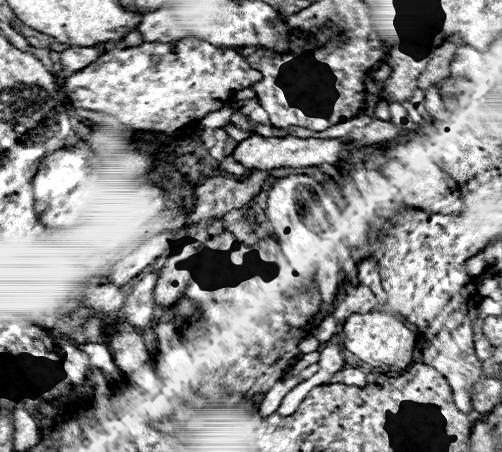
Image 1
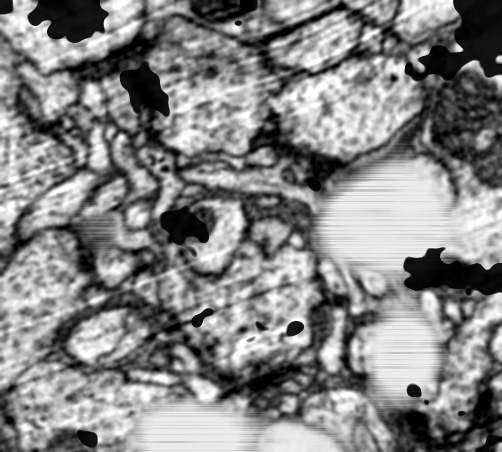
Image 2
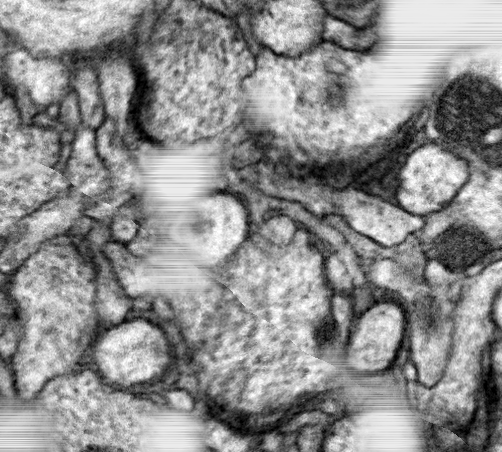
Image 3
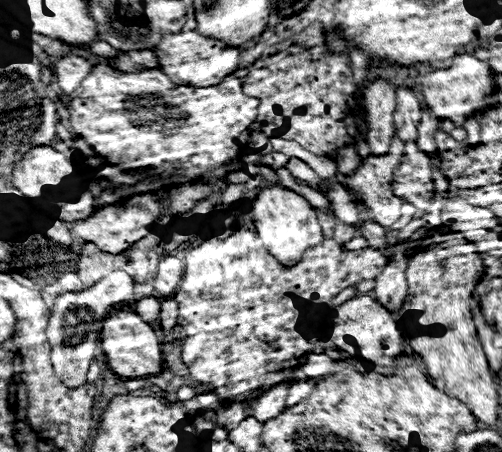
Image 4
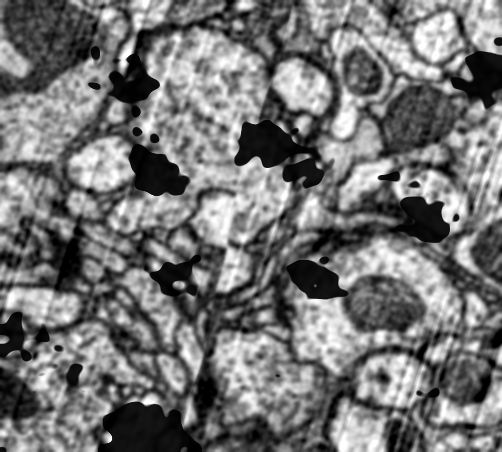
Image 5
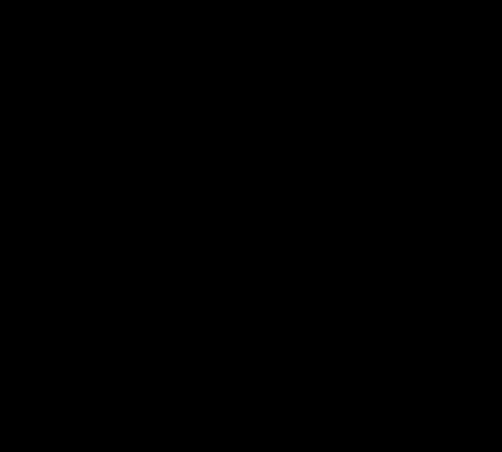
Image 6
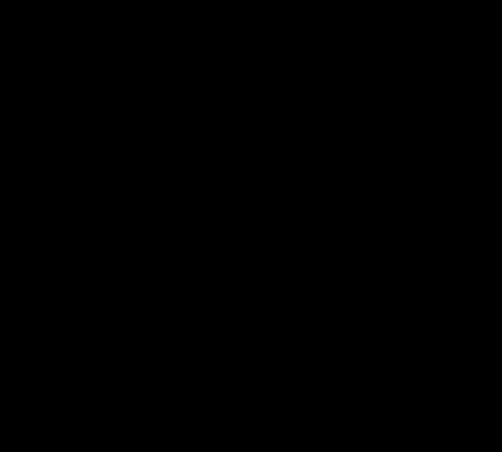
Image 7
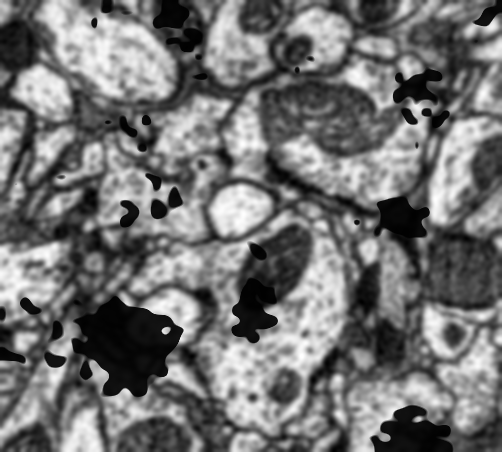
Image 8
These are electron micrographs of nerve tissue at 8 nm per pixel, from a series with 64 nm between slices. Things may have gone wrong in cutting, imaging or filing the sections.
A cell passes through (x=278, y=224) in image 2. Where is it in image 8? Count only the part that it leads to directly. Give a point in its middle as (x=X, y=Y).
(x=311, y=210)

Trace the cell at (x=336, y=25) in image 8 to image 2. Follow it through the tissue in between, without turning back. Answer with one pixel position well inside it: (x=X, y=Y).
(x=319, y=44)

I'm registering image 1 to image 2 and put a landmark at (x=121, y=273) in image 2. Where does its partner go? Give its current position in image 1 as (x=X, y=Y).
(x=363, y=277)

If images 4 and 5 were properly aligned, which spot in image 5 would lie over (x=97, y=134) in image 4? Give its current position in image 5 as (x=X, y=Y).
(x=418, y=264)

